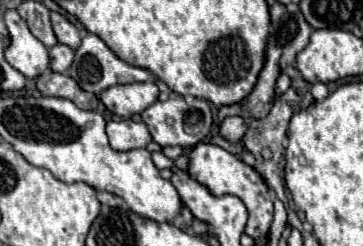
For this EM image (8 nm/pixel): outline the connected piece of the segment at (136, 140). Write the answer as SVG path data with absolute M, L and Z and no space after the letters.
M109 120L107 122L107 136L113 150L133 150L145 148L151 142L151 134L143 122L135 120Z

